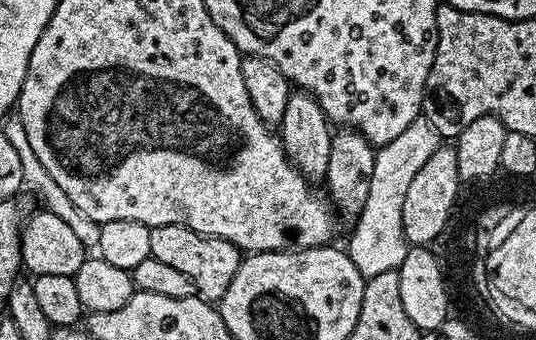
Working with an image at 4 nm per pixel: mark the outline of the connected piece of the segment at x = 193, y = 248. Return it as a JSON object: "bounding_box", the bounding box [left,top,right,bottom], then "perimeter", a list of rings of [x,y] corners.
{"bounding_box":[149,224,243,302],"perimeter":[[[182,224],[151,228],[149,233],[151,234],[150,256],[159,258],[159,262],[167,263],[187,274],[187,278],[191,278],[196,295],[201,299],[210,302],[221,301],[223,294],[227,294],[227,286],[231,286],[231,278],[235,278],[241,265],[243,253],[240,248],[229,240],[204,236]]]}

